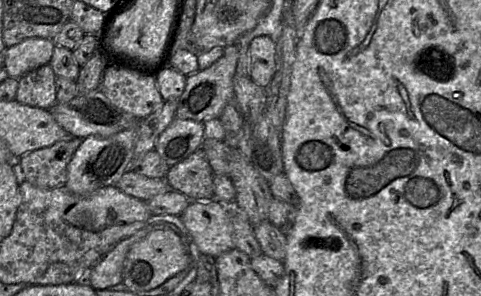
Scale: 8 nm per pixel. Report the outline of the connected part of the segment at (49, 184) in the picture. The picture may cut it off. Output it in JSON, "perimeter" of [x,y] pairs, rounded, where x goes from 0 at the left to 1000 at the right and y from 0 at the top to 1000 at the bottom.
{"perimeter":[[[150,463],[121,476],[104,497],[42,530],[50,608],[87,639],[133,628],[139,611],[139,561],[164,493],[164,473],[168,470]]]}

